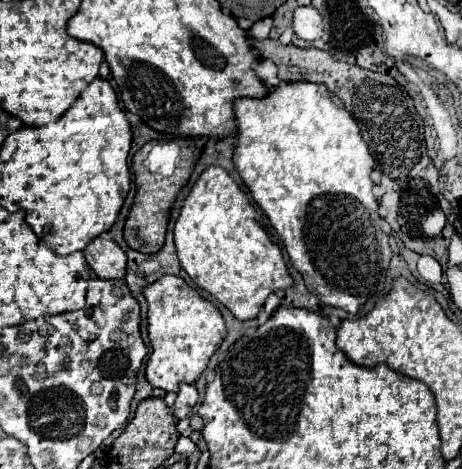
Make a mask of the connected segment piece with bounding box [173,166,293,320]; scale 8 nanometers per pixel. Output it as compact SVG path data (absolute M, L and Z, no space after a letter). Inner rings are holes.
M219 166L205 168L183 200L173 240L181 268L201 290L217 298L239 320L255 318L271 292L293 286L281 250L265 234L257 210L245 192L239 190L237 182Z

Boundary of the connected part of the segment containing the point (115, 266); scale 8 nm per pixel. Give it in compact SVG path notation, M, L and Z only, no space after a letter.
M97 236L89 246L83 250L87 264L99 278L123 278L127 256L125 252L113 242L103 236Z

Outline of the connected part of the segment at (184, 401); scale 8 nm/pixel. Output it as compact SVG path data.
M181 384L179 386L179 392L177 392L177 400L173 404L173 414L177 420L183 420L187 418L187 414L193 410L193 406L197 404L199 400L199 394L197 394L197 388L193 384Z

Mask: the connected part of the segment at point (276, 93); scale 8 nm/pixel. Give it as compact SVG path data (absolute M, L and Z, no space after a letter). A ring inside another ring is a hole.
M297 80L275 86L263 98L237 98L235 124L235 170L249 188L255 204L267 214L271 226L277 230L291 264L323 304L355 314L361 304L383 290L391 260L389 238L381 232L377 198L371 192L371 170L375 168L375 162L359 134L357 122L333 92L321 92L321 84Z

